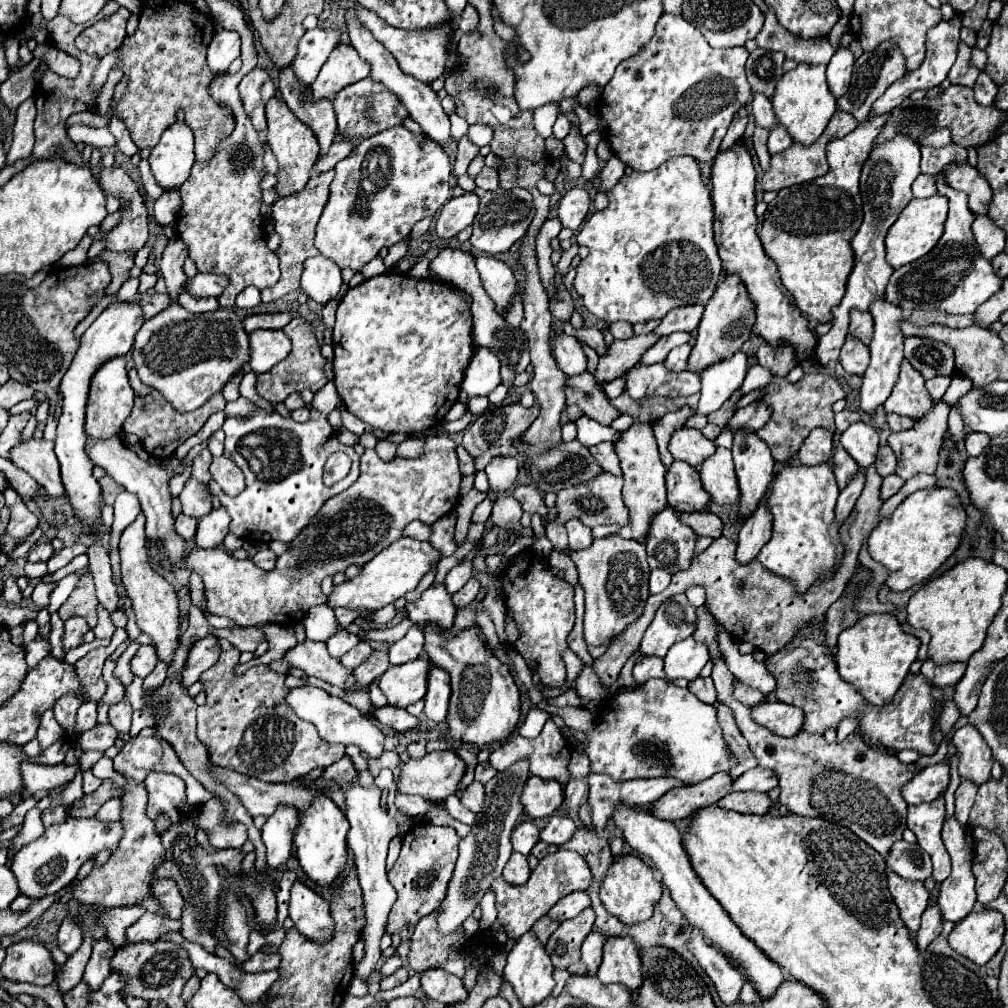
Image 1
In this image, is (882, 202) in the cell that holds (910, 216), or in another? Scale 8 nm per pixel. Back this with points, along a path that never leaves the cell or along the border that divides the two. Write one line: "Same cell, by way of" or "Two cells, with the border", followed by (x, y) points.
Two cells, with the border (894, 270), (885, 259), (886, 236), (891, 225), (899, 218), (901, 211), (914, 198)

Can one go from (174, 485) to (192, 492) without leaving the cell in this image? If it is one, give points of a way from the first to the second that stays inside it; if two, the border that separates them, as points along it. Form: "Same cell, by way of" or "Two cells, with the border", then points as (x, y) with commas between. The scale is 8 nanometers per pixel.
Two cells, with the border (178, 497), (181, 494), (181, 491), (183, 491), (185, 483), (190, 478)

